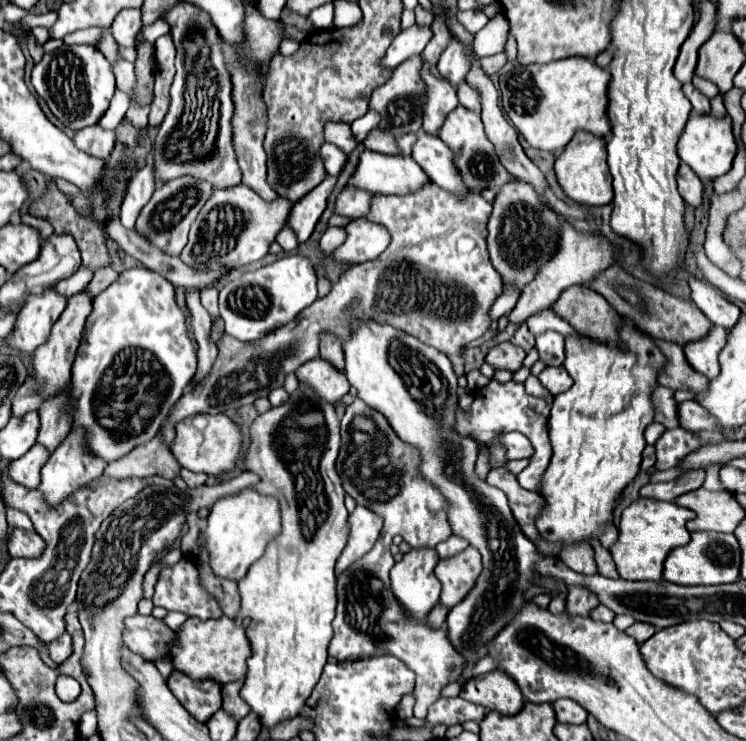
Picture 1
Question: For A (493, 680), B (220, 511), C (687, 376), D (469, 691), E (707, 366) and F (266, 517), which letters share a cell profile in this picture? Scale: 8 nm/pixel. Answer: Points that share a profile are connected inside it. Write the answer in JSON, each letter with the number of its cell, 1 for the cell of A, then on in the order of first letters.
{"A":1,"B":2,"C":3,"D":1,"E":4,"F":2}

